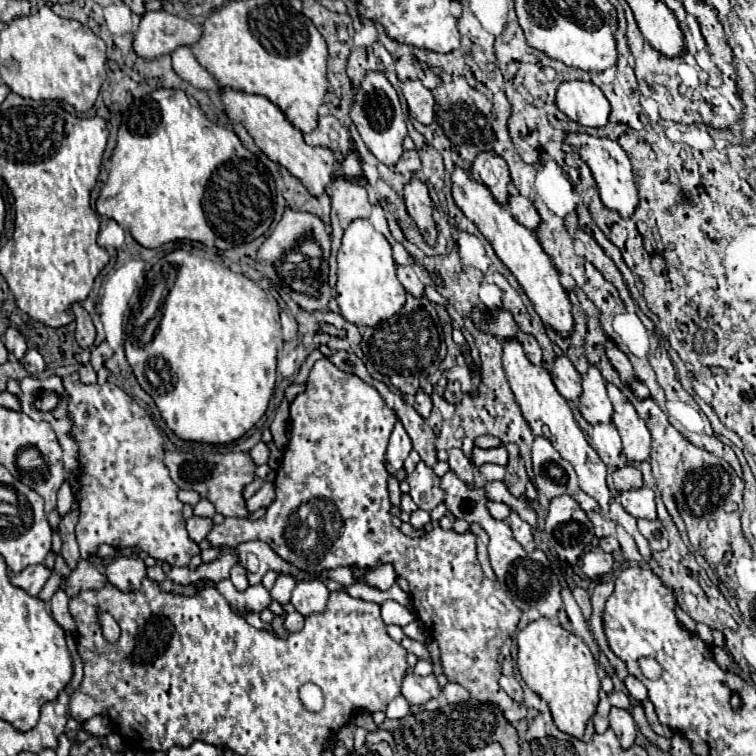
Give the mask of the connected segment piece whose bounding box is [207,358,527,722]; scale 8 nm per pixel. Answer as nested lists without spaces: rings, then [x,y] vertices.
[[[327,358],[315,362],[305,384],[305,392],[297,394],[291,404],[291,438],[277,470],[275,500],[267,508],[267,514],[259,520],[225,518],[223,524],[213,526],[207,540],[213,546],[239,546],[241,542],[261,540],[267,542],[281,558],[289,560],[295,568],[307,572],[331,570],[337,566],[375,568],[377,564],[391,562],[397,576],[409,582],[411,602],[425,630],[431,630],[433,614],[433,632],[429,634],[433,634],[439,642],[441,668],[447,680],[467,688],[471,698],[479,702],[501,706],[505,718],[509,722],[517,722],[525,716],[527,708],[511,700],[501,690],[497,680],[501,678],[499,660],[503,660],[503,652],[511,642],[521,610],[511,602],[511,598],[507,598],[499,582],[495,584],[483,576],[475,554],[475,536],[471,532],[457,534],[455,530],[443,530],[437,526],[423,538],[409,538],[391,524],[385,450],[395,422],[395,412],[383,402],[381,394],[373,386],[367,386],[353,374],[335,368],[331,362],[327,362]]]

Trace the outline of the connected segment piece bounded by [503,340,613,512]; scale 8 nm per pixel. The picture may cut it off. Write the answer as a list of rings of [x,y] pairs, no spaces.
[[[505,340],[503,368],[505,368],[505,374],[509,378],[509,386],[511,386],[513,394],[515,394],[515,400],[519,402],[519,406],[523,410],[523,418],[529,422],[533,434],[547,438],[555,446],[555,450],[575,468],[581,490],[587,492],[589,496],[593,496],[597,500],[597,504],[601,506],[601,510],[607,512],[609,506],[611,506],[613,494],[605,484],[605,476],[607,476],[605,474],[605,464],[599,458],[599,454],[595,452],[595,448],[591,448],[591,444],[587,442],[581,428],[577,426],[567,400],[557,392],[549,372],[543,366],[531,364],[527,360],[523,348],[515,340]]]

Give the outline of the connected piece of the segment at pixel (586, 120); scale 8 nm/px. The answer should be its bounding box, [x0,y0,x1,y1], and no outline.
[557,82,609,128]

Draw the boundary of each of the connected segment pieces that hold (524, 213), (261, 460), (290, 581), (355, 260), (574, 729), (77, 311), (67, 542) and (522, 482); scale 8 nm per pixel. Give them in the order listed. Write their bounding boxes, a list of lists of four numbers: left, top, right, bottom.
[[509,194,541,230],[251,442,269,466],[271,572,295,604],[335,220,405,326],[517,616,601,738],[73,304,95,348],[61,512,80,569],[505,444,527,496]]

